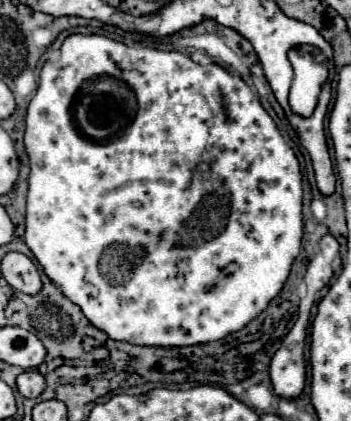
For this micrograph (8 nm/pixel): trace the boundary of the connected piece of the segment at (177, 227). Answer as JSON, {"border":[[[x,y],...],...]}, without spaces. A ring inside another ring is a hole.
{"border":[[[73,33],[63,41],[59,59],[47,61],[41,69],[37,93],[29,101],[27,115],[25,115],[25,149],[31,159],[27,215],[25,215],[25,243],[33,251],[45,275],[55,285],[61,287],[65,297],[81,307],[83,315],[89,319],[93,327],[105,331],[115,341],[125,341],[131,345],[157,345],[157,347],[185,347],[185,345],[219,341],[229,333],[243,329],[269,305],[271,299],[279,295],[279,291],[283,289],[283,283],[289,277],[291,263],[301,251],[303,189],[299,161],[293,149],[281,137],[269,113],[261,107],[251,87],[241,77],[231,75],[225,67],[217,63],[203,67],[179,51],[129,47],[105,35]],[[97,73],[107,73],[111,77],[119,77],[127,81],[137,93],[137,103],[139,103],[137,115],[129,131],[107,145],[81,139],[73,129],[71,115],[69,115],[69,103],[75,91],[85,79]]]}

